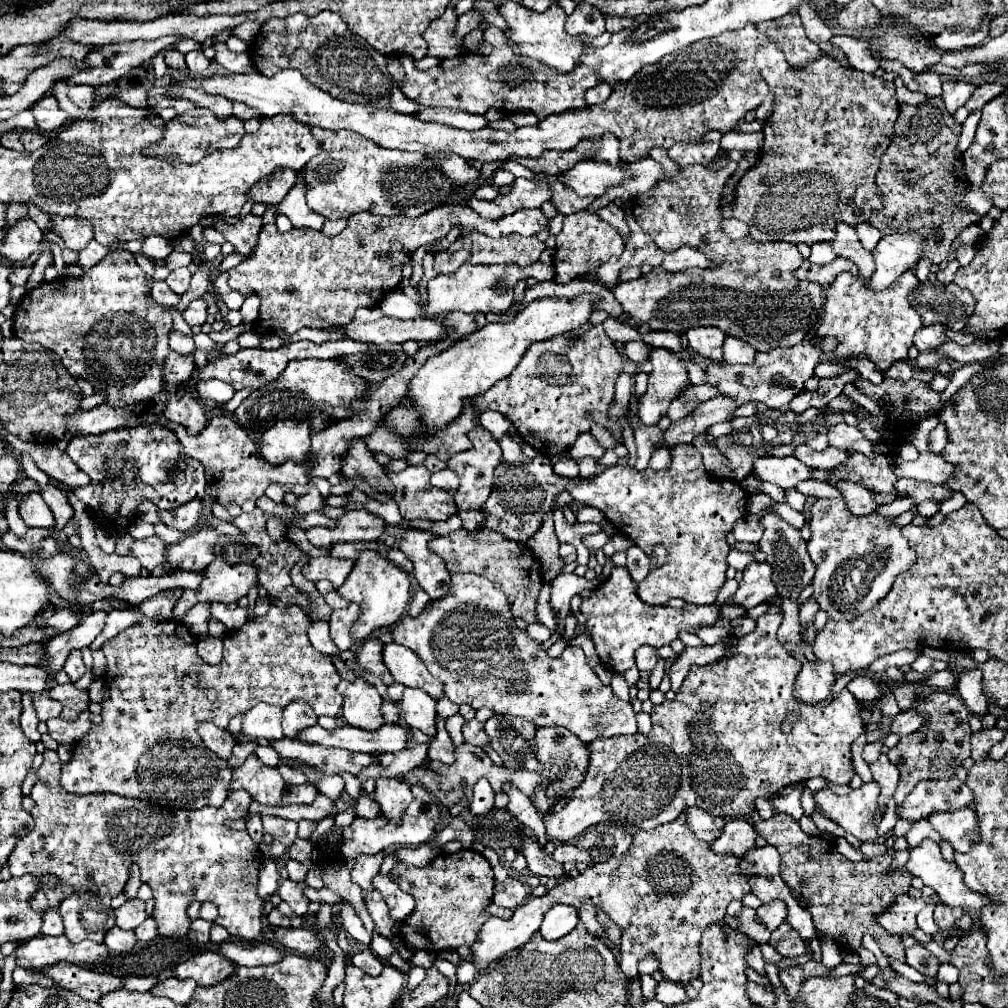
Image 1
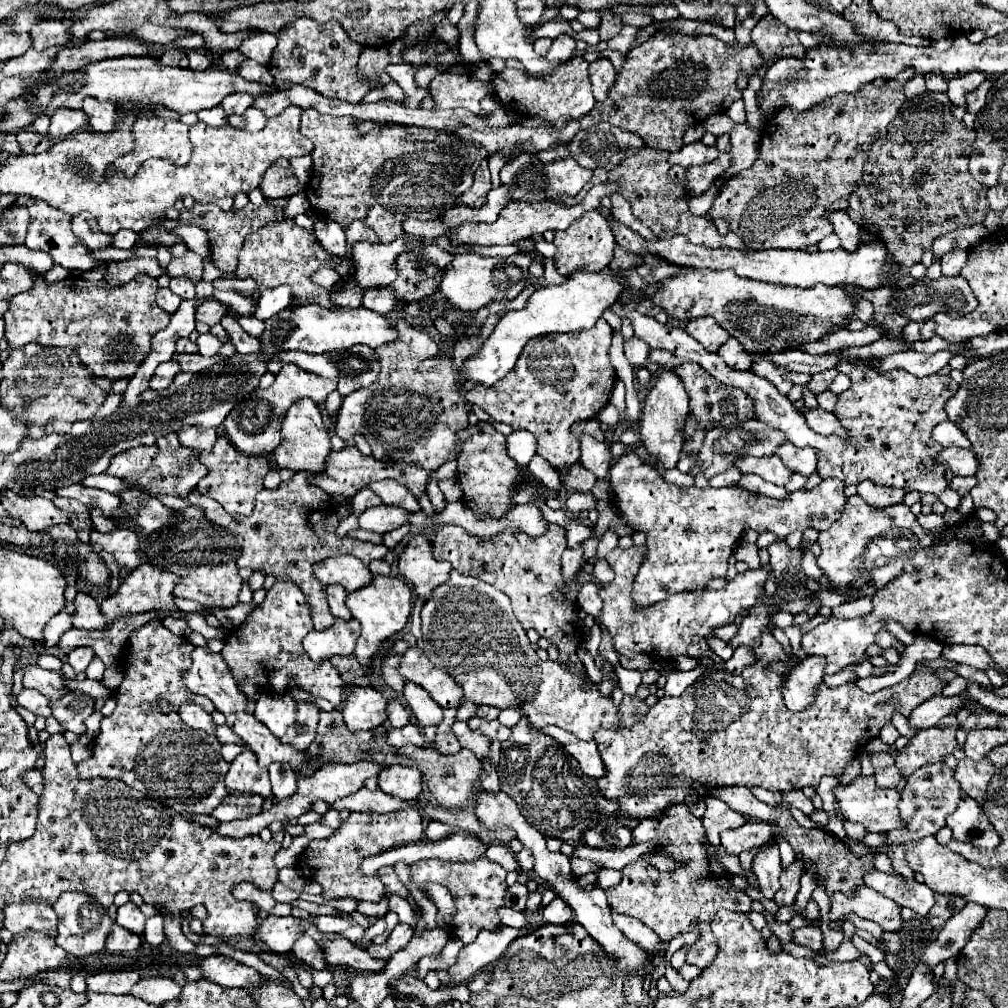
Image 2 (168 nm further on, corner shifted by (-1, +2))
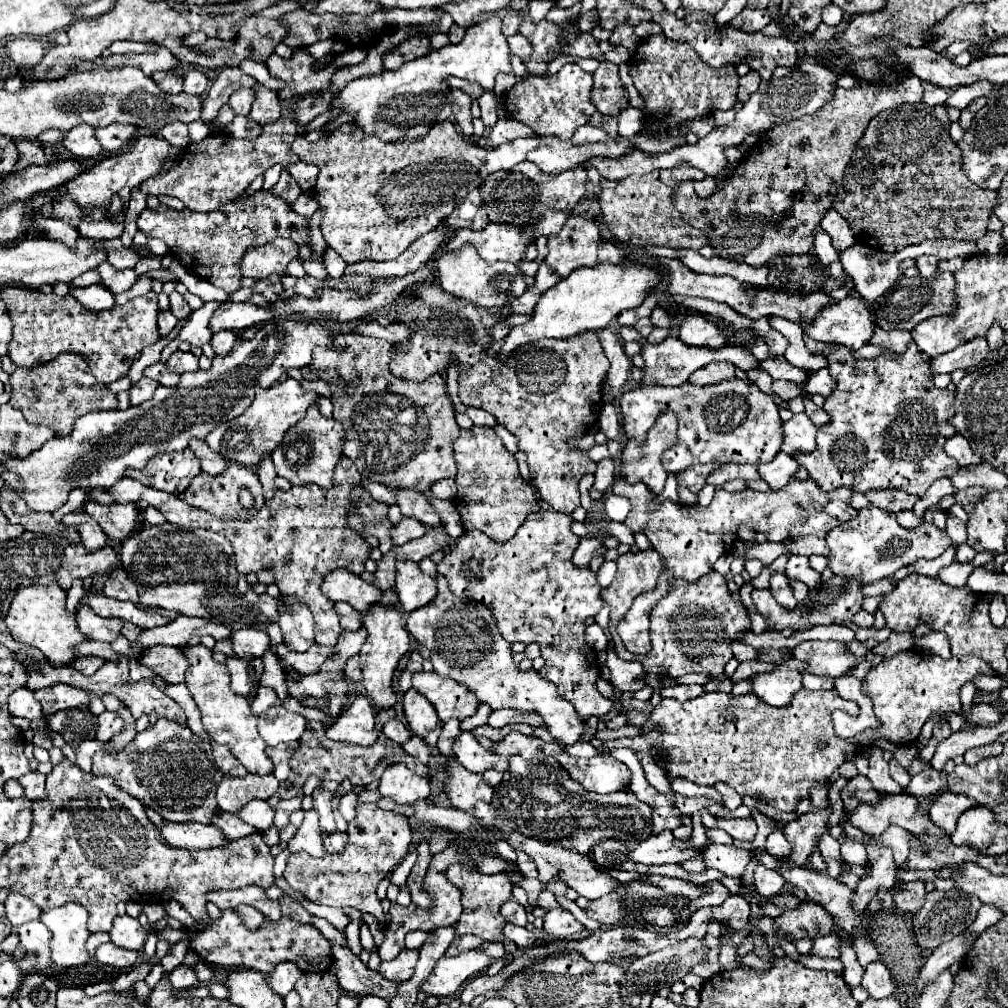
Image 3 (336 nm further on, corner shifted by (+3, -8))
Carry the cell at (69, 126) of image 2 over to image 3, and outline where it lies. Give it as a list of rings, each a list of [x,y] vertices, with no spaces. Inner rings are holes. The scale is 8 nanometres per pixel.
[[[78,125],[66,131],[62,145],[76,157],[94,157],[102,151],[98,139],[94,137],[94,127],[86,127],[86,125]]]

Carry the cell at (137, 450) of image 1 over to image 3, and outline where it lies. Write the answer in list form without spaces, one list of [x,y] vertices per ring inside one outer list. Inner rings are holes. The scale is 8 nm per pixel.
[[[184,449],[180,453],[158,453],[150,459],[150,463],[146,463],[144,469],[128,469],[126,477],[162,489],[170,495],[182,495],[198,473],[198,459],[190,449]]]

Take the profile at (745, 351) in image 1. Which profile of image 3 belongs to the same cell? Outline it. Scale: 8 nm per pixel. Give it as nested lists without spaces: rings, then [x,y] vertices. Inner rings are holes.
[[[722,361],[722,363],[708,363],[706,367],[694,371],[688,381],[692,381],[694,385],[712,385],[732,379],[736,379],[736,367],[728,361]]]

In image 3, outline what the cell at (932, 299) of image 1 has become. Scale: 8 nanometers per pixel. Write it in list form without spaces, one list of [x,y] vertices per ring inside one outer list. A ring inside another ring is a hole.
[[[938,271],[934,281],[924,281],[920,275],[908,279],[900,277],[892,289],[888,289],[882,297],[878,297],[870,307],[876,317],[876,325],[890,331],[890,329],[908,329],[912,331],[920,321],[934,317],[934,315],[954,315],[954,309],[958,307],[954,299],[954,275]]]

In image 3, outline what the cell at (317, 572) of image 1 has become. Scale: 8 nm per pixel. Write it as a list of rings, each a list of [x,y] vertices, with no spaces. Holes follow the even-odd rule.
[[[334,569],[324,577],[322,593],[330,601],[350,603],[356,611],[364,611],[366,607],[382,599],[382,591],[376,585],[366,583],[358,575],[344,569]]]

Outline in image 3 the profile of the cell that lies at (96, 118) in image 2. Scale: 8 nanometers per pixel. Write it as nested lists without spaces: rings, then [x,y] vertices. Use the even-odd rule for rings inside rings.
[[[112,123],[108,127],[96,127],[96,139],[100,141],[104,151],[118,151],[128,145],[128,141],[136,135],[134,125],[122,125],[122,123]]]

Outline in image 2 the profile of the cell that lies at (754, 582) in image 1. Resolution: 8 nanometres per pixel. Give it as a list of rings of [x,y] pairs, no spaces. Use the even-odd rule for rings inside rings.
[[[632,545],[630,549],[616,547],[614,551],[610,551],[606,555],[606,561],[612,565],[616,577],[608,585],[604,585],[604,589],[600,589],[600,597],[604,601],[600,621],[610,631],[616,651],[628,657],[648,653],[660,661],[670,661],[678,657],[700,659],[712,655],[710,647],[706,645],[706,639],[712,637],[712,631],[716,627],[732,623],[740,611],[754,607],[768,577],[764,567],[756,571],[738,573],[732,581],[724,577],[714,577],[714,581],[706,583],[706,589],[702,589],[702,593],[674,593],[670,599],[660,601],[648,609],[636,609],[632,605],[630,593],[635,581],[634,575],[638,575],[638,569],[644,559],[646,545]]]

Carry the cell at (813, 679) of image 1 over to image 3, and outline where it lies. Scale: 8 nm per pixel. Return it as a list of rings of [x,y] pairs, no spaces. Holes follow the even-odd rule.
[[[792,659],[784,665],[778,665],[770,673],[760,673],[752,677],[754,689],[760,699],[770,703],[772,707],[788,707],[794,699],[794,695],[802,689],[802,679],[806,673],[806,663]]]

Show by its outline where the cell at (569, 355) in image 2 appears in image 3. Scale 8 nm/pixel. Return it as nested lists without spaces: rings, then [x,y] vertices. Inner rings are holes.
[[[422,283],[422,287],[414,289],[414,295],[418,297],[418,303],[406,305],[398,319],[406,323],[410,329],[414,329],[414,335],[394,345],[394,359],[392,359],[392,373],[396,377],[412,379],[412,381],[424,381],[430,373],[444,373],[448,369],[450,357],[456,357],[460,361],[460,399],[464,405],[472,405],[478,409],[484,409],[492,413],[500,425],[504,425],[512,435],[518,437],[518,449],[528,457],[528,465],[534,477],[534,485],[540,493],[540,497],[552,505],[554,511],[560,513],[572,513],[574,507],[580,505],[580,493],[578,493],[578,481],[586,473],[596,471],[596,463],[566,445],[568,437],[576,437],[586,433],[598,423],[600,411],[602,411],[602,387],[610,369],[610,361],[604,355],[602,343],[598,339],[598,333],[582,333],[574,339],[556,341],[556,339],[544,339],[534,341],[524,347],[518,347],[508,363],[498,363],[496,357],[488,355],[486,349],[490,347],[492,339],[488,337],[488,329],[508,317],[510,303],[504,307],[484,309],[476,307],[474,303],[466,303],[464,299],[454,299],[442,287]]]

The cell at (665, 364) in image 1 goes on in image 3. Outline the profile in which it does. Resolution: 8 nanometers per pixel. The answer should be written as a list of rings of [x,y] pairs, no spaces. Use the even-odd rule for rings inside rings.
[[[664,411],[658,415],[656,423],[650,427],[648,435],[646,435],[646,441],[644,443],[638,443],[636,439],[630,439],[624,449],[622,449],[622,455],[620,455],[620,463],[622,463],[622,475],[626,477],[628,483],[646,483],[656,495],[660,495],[660,491],[664,489],[664,483],[666,483],[666,469],[662,465],[662,453],[666,453],[668,449],[674,447],[674,441],[676,441],[676,429],[678,429],[678,419],[674,415],[674,411]]]

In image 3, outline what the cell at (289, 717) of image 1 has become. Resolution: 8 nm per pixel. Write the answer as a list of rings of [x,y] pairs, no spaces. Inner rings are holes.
[[[294,741],[294,743],[280,743],[276,745],[274,749],[268,747],[266,749],[266,755],[272,759],[274,763],[274,777],[278,781],[284,781],[288,775],[290,775],[290,755],[296,751],[300,743]]]

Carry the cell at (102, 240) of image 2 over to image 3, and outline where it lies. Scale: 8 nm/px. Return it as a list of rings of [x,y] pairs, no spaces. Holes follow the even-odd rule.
[[[102,239],[102,241],[96,241],[94,245],[96,245],[98,249],[104,249],[106,261],[108,261],[110,265],[114,265],[116,269],[132,269],[132,267],[136,265],[136,261],[140,259],[138,251],[122,247],[120,239],[110,239],[110,241]]]

